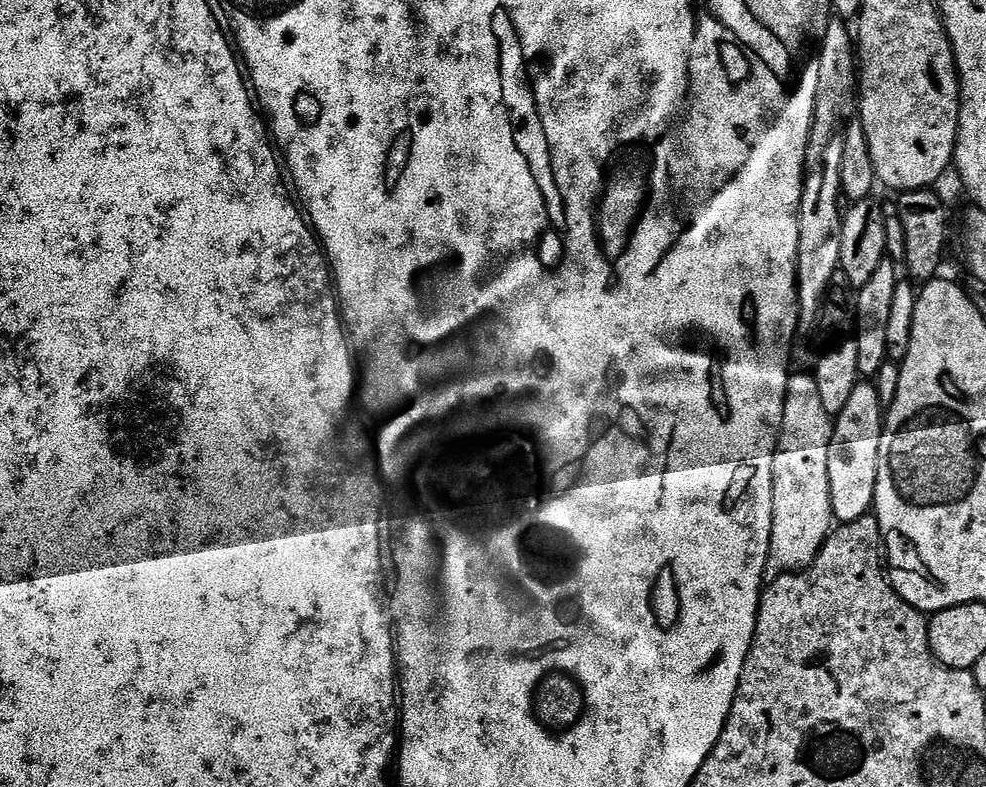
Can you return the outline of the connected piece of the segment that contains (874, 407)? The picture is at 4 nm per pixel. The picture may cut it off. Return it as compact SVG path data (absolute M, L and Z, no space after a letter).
M858 382L845 409L835 417L830 446L827 448L827 470L831 482L832 513L839 523L857 521L867 515L875 503L883 417L879 390L872 382Z

